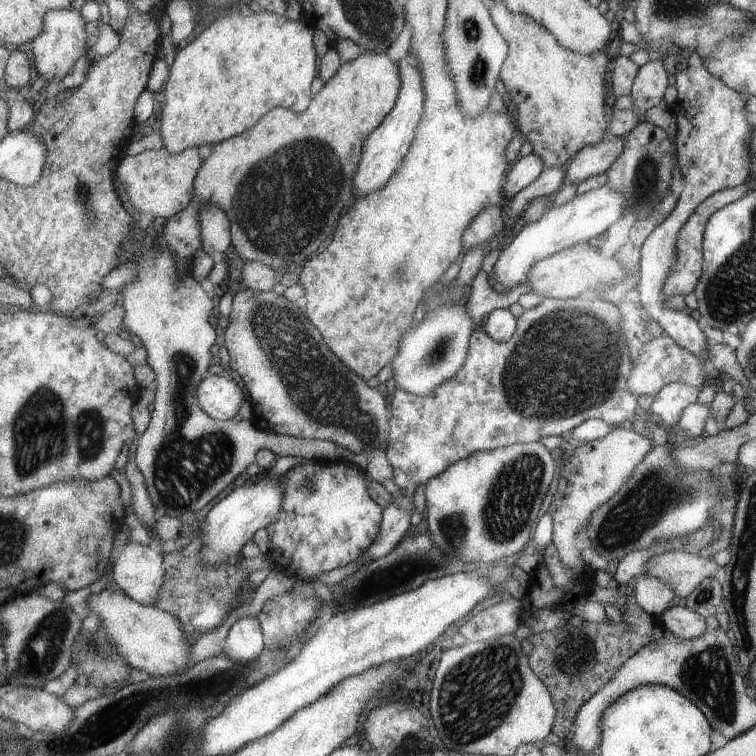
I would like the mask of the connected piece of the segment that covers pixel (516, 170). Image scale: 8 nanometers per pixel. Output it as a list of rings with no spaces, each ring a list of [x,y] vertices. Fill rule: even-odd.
[[[533,152],[527,156],[517,156],[506,171],[506,179],[502,186],[502,194],[507,200],[533,182],[544,169],[541,159]]]

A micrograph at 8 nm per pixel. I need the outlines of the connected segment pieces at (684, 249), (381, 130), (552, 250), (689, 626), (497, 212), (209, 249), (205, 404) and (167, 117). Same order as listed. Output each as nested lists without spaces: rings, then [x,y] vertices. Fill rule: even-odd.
[[[746,181],[734,186],[733,188],[728,187],[727,189],[714,192],[713,195],[709,196],[707,199],[703,199],[702,202],[698,204],[695,212],[691,214],[687,223],[680,229],[676,236],[676,259],[674,265],[670,269],[670,274],[668,275],[671,276],[671,280],[667,280],[667,284],[663,286],[663,294],[665,294],[665,296],[671,296],[671,294],[683,294],[685,297],[691,292],[691,290],[693,290],[693,288],[695,288],[695,285],[702,274],[702,240],[705,226],[710,216],[713,215],[715,211],[718,211],[722,206],[725,206],[726,204],[737,200],[740,196],[745,195],[751,186],[752,183]]]
[[[406,53],[398,60],[397,65],[400,78],[397,102],[378,128],[370,132],[368,138],[364,141],[360,153],[362,158],[359,160],[359,168],[354,175],[356,197],[380,189],[387,182],[387,179],[394,174],[414,142],[416,127],[423,116],[424,88],[422,76],[418,69],[418,60],[411,53]]]
[[[606,184],[599,188],[587,191],[583,195],[574,196],[569,202],[558,207],[547,207],[539,220],[527,223],[521,228],[503,250],[500,250],[497,261],[492,266],[488,275],[488,285],[501,294],[509,292],[513,286],[525,283],[530,269],[541,259],[554,255],[567,247],[587,242],[599,233],[622,218],[624,196],[617,191],[612,191]]]
[[[668,606],[657,619],[666,631],[680,639],[695,638],[705,630],[704,617],[686,606]]]
[[[499,205],[484,206],[463,231],[462,245],[465,252],[481,245],[484,248],[484,256],[488,254],[489,250],[484,246],[484,242],[503,230],[503,219],[503,212]]]
[[[200,204],[201,248],[214,263],[224,260],[222,255],[230,246],[230,224],[225,212],[217,205]]]
[[[226,374],[208,375],[195,388],[194,397],[202,411],[212,419],[224,421],[237,413],[241,404],[241,389]]]
[[[267,11],[249,16],[239,13],[216,18],[192,42],[175,51],[163,85],[161,108],[157,112],[160,117],[158,134],[163,148],[173,154],[202,144],[221,143],[253,127],[275,107],[305,111],[312,99],[309,84],[316,77],[311,34],[313,30],[302,17],[294,21]]]

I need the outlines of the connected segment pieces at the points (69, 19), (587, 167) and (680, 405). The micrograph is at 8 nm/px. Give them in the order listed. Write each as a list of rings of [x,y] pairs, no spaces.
[[[71,9],[55,10],[47,13],[43,18],[42,32],[35,39],[31,41],[31,52],[34,56],[34,68],[37,74],[43,76],[45,82],[57,80],[61,84],[61,78],[71,70],[71,66],[75,64],[75,60],[87,50],[87,34],[83,30],[83,19],[79,12]]]
[[[624,136],[606,138],[599,144],[583,147],[567,165],[563,184],[577,186],[586,178],[603,174],[621,152],[623,139]]]
[[[680,382],[667,383],[661,390],[652,396],[649,411],[657,418],[661,425],[669,428],[678,422],[687,405],[696,402],[697,394],[701,388],[695,388]]]

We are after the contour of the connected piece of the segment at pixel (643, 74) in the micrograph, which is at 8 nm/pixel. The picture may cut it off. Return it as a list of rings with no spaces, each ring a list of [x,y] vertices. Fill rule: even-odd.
[[[662,59],[640,61],[638,73],[634,76],[630,97],[632,106],[643,113],[657,106],[667,88],[667,74],[661,65]]]

